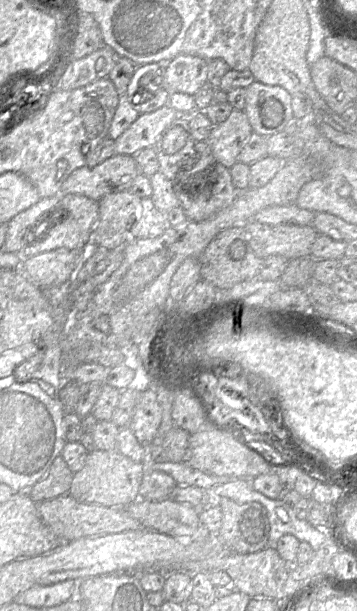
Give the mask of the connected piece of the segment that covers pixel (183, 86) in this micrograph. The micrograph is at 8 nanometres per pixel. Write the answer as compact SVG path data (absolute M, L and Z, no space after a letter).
M180 53L165 64L163 89L170 94L195 95L209 80L209 61Z

